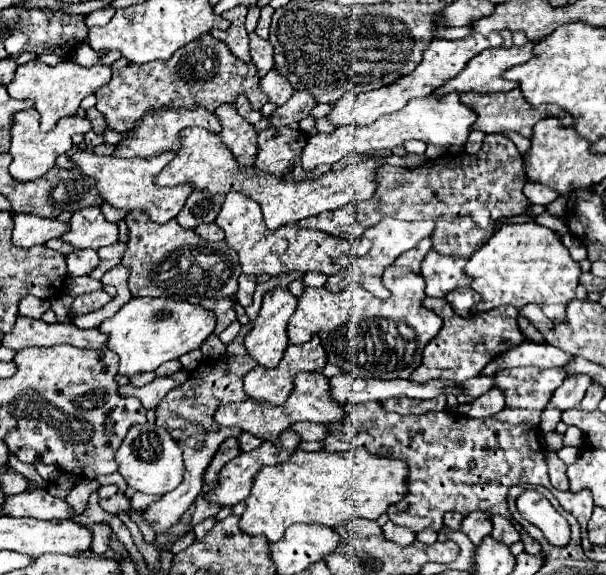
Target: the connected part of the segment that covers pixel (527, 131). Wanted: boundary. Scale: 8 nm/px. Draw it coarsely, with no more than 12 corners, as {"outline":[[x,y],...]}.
{"outline":[[515,90],[461,94],[477,114],[471,130],[531,136],[535,122],[569,114],[553,104],[533,108]]}

